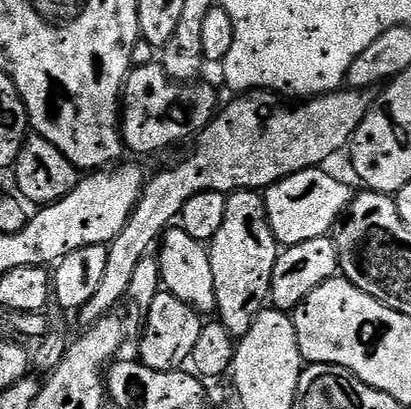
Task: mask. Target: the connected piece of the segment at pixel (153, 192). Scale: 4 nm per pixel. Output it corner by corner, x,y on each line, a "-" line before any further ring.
351,88
331,90
329,94
318,94
299,103
300,107
295,110
288,106
285,110
272,110
268,114
267,90
250,90
241,93
228,107
221,109
213,118
205,130
200,131
195,139
196,147
192,154
185,156
181,162
160,170
156,175
149,177
144,184
144,190
140,193
140,199
132,214
128,218
122,232
113,242
109,243
105,275
102,276
98,289
90,300
77,311
81,327
87,328
107,317
119,301
127,297
131,277
138,266
138,260
149,257
148,250
159,243
165,230
169,229
179,219
182,208
186,208
186,200
190,196
198,196
198,192
218,192
225,196
232,194
235,190
258,190
265,191
284,178
297,174
303,170
320,168
325,165
327,158
332,158
340,149
347,147
352,141
354,132
358,132
358,124
366,120
366,112
374,101
371,93

